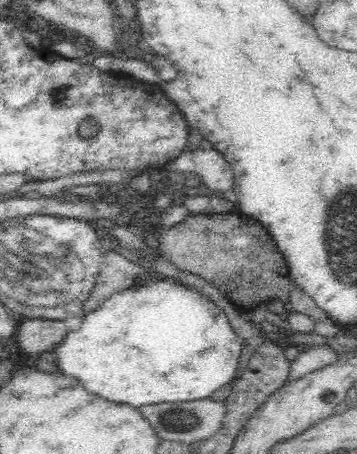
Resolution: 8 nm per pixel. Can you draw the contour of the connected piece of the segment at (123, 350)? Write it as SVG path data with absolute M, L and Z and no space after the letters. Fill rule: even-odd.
M159 280L147 286L114 292L99 308L84 315L80 327L68 332L50 352L55 352L59 373L76 378L87 392L139 409L147 404L211 397L213 392L234 379L245 345L246 342L233 332L223 310L211 304L203 294L169 280Z

